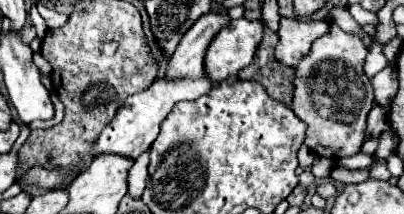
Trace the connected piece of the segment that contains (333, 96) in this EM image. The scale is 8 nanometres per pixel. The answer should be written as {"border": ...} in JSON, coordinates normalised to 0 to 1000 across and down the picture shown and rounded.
{"border":[[[822,107],[817,154],[782,182],[767,257],[733,304],[728,528],[762,593],[752,668],[777,724],[847,743],[881,724],[896,696],[906,659],[911,519],[926,500],[921,388],[896,322],[906,248],[911,229],[886,164],[856,154]]]}

